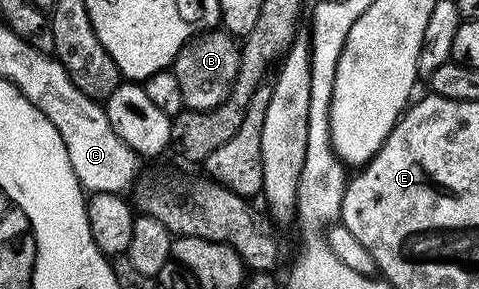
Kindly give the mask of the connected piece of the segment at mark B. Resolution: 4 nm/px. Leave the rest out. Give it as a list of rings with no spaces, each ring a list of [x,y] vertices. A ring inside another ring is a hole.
[[[208,30],[192,36],[187,41],[187,45],[177,54],[173,65],[173,71],[180,82],[184,109],[204,112],[225,102],[237,78],[240,51],[236,37],[226,30]]]

